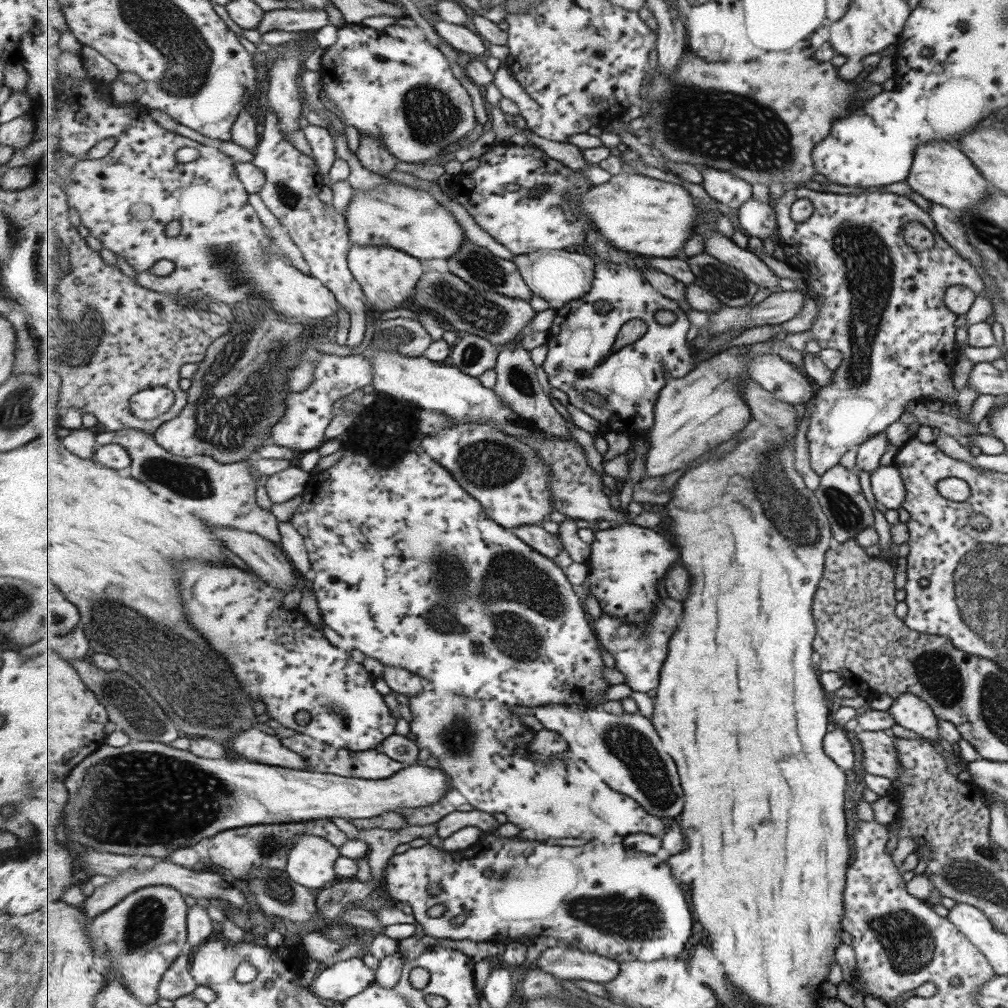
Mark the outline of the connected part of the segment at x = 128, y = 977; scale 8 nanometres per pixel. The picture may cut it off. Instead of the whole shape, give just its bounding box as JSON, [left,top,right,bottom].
[89,884,190,1004]

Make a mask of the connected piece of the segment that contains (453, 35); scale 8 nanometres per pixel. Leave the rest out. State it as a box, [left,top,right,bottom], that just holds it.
[435,19,488,54]

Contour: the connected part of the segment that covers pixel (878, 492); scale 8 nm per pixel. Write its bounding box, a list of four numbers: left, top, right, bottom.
[870,465,905,509]

